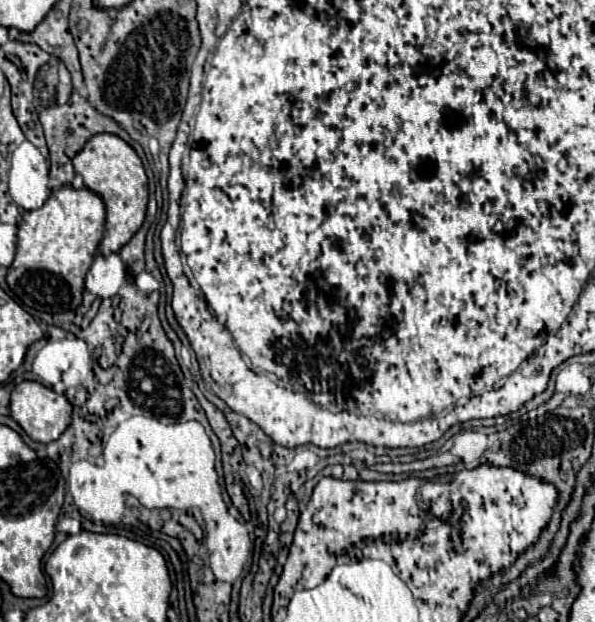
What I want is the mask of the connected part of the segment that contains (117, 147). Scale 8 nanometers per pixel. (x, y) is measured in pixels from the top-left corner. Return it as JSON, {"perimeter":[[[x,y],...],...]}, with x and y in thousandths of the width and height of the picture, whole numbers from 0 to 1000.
{"perimeter":[[[190,214],[156,217],[139,240],[123,252],[126,278],[143,291],[143,301],[160,307],[176,323],[180,355],[176,381],[170,387],[170,407],[197,407],[237,365],[247,336],[247,281],[227,240]]]}

